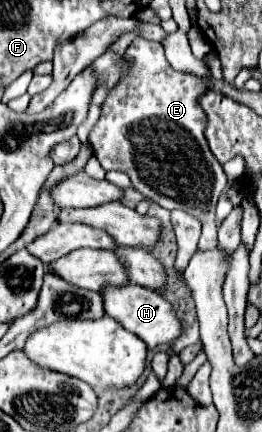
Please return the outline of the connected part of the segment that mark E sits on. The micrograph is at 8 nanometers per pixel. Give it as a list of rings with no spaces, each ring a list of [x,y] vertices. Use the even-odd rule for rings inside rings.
[[[149,40],[132,42],[125,54],[129,60],[133,60],[133,68],[127,76],[123,76],[119,86],[107,96],[107,100],[101,108],[103,114],[89,136],[93,154],[105,170],[125,172],[131,178],[133,188],[145,200],[155,202],[167,210],[179,208],[179,210],[195,216],[203,226],[199,250],[209,250],[213,246],[217,246],[215,206],[217,206],[219,196],[227,188],[227,176],[223,172],[223,166],[217,162],[217,158],[213,158],[213,152],[209,150],[209,144],[205,138],[207,114],[203,112],[199,98],[209,90],[209,86],[207,86],[207,82],[203,82],[201,78],[197,78],[193,74],[173,70],[169,66],[169,62],[165,60],[164,49],[159,42]]]

